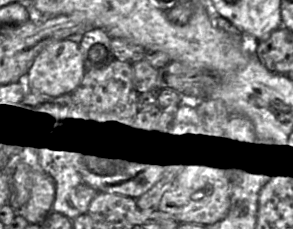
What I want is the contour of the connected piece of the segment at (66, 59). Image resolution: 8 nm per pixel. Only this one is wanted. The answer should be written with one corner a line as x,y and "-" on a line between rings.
64,39
48,44
36,56
25,84
30,90
50,96
71,95
84,73
79,45

